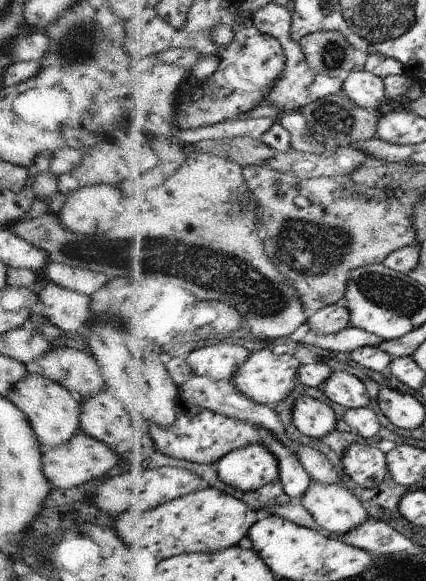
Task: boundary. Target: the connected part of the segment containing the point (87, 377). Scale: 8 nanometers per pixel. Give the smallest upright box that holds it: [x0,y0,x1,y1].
[25,347,107,400]

